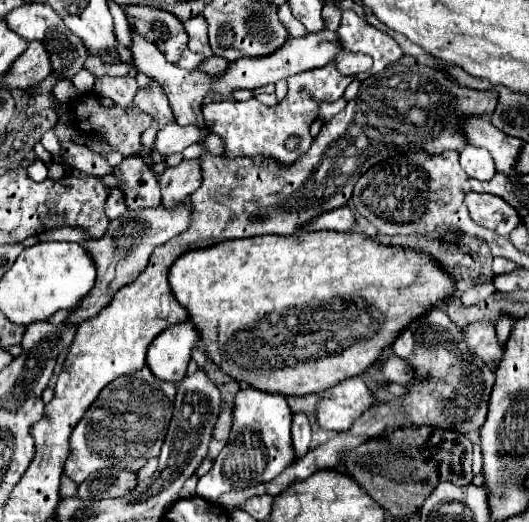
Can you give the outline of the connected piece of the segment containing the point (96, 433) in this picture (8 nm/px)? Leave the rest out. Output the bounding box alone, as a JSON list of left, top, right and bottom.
[65,366,175,484]

